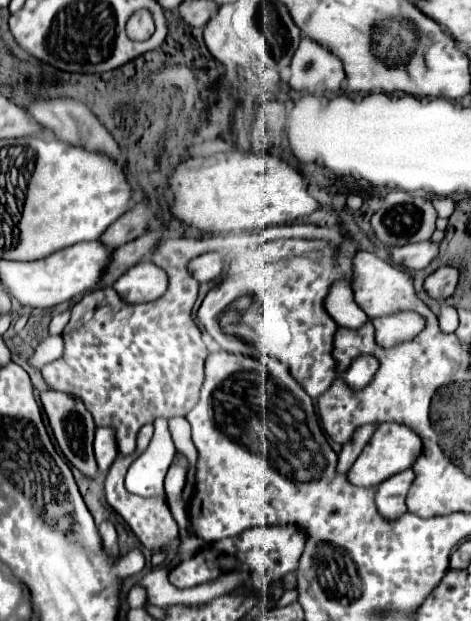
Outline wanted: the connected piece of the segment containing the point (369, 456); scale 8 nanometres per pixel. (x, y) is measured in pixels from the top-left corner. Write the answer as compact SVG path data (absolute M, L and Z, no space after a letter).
M382 423L376 427L370 443L364 447L360 457L348 471L348 481L358 487L376 487L384 479L404 469L410 469L412 463L416 463L416 459L420 457L420 451L422 451L420 437L410 427L404 427L402 423Z

